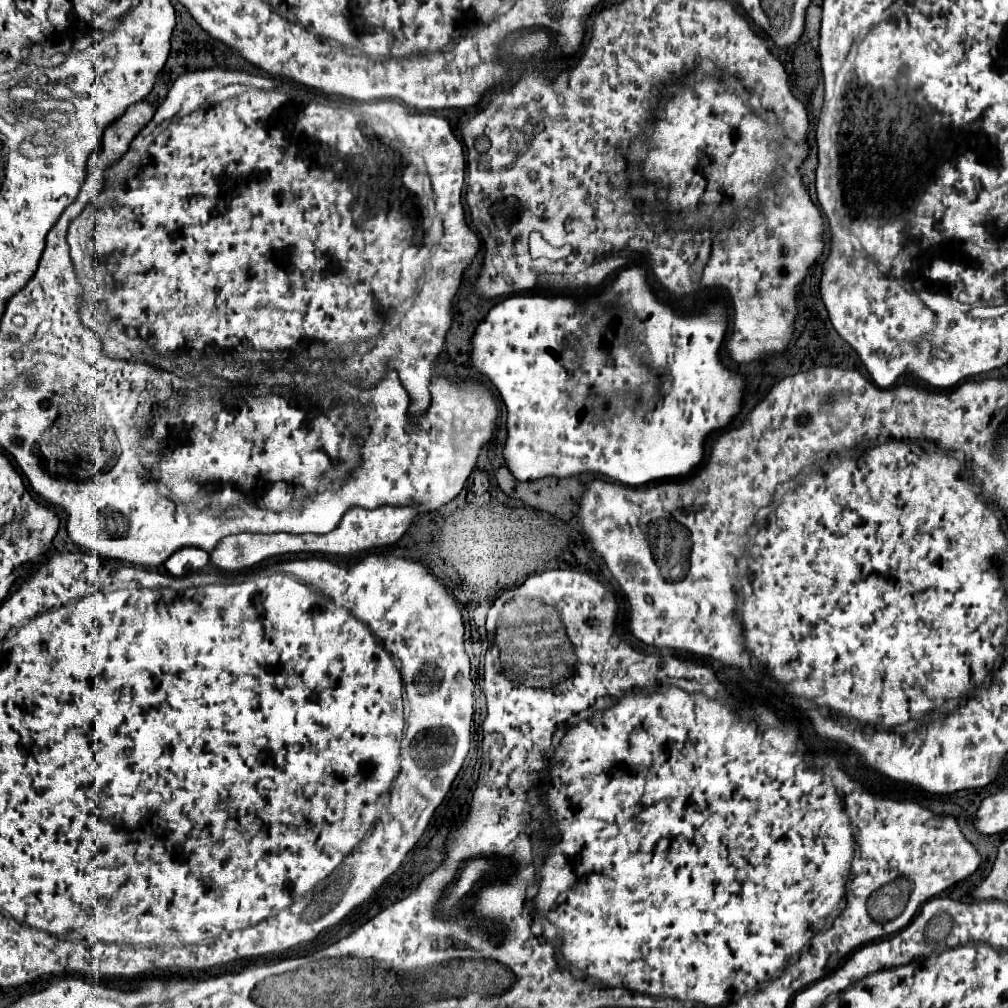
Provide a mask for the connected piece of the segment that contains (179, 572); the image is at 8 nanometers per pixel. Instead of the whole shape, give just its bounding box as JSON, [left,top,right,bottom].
[164,547,208,577]

